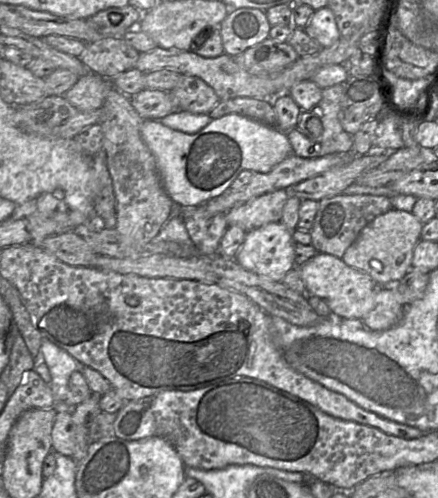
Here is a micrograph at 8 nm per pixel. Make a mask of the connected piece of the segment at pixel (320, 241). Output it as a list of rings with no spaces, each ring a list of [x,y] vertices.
[[[342,193],[323,198],[319,201],[317,214],[310,230],[311,244],[319,253],[342,258],[346,249],[369,222],[392,209],[394,208],[390,198],[384,195],[346,195]]]

